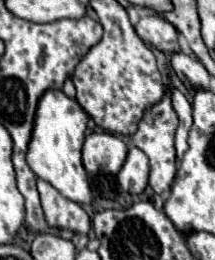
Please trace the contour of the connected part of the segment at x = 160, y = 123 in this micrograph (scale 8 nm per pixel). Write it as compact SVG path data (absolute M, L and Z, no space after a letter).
M166 93L158 105L154 105L152 109L146 111L146 115L140 121L138 131L132 135L134 145L140 147L140 151L144 151L150 161L150 181L148 183L156 193L168 191L174 181L174 175L176 175L176 149L174 149L176 127L178 127L178 117L176 117L176 111L172 109L170 95Z

